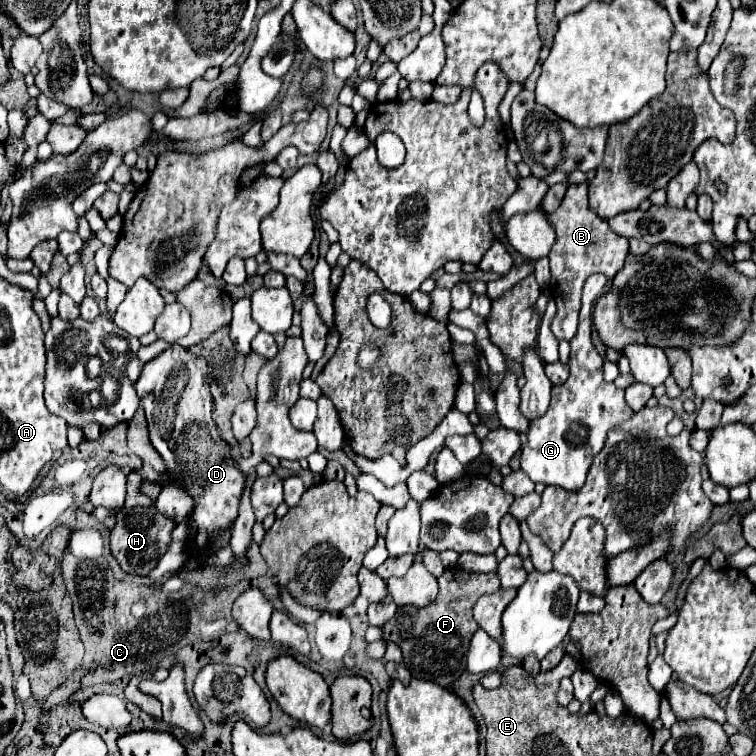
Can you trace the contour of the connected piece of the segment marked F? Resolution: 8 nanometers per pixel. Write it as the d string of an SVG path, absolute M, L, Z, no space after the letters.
M445 569L439 577L439 595L431 607L399 607L395 619L383 627L383 641L395 643L401 653L401 665L411 671L413 679L431 681L441 687L451 687L465 673L465 655L471 635L479 629L473 621L473 605L479 597L499 589L495 573L463 573L461 569Z

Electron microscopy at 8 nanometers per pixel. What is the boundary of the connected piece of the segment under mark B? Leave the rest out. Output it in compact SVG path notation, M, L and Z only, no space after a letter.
M585 183L571 185L561 205L547 217L557 235L555 245L547 255L551 263L549 291L557 303L557 315L551 323L551 331L557 341L571 339L577 331L579 309L581 309L581 289L587 277L593 273L603 273L607 279L613 279L623 269L623 263L629 251L629 241L615 235L607 227L607 221L595 215L595 211L591 211L587 193L589 193L589 185Z

